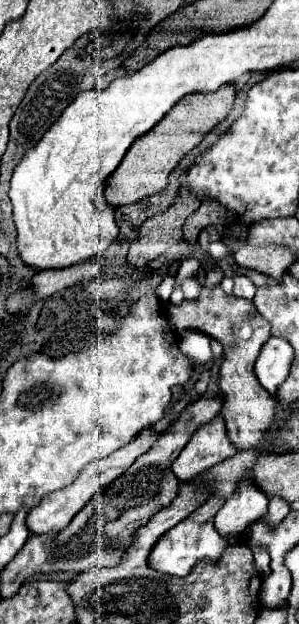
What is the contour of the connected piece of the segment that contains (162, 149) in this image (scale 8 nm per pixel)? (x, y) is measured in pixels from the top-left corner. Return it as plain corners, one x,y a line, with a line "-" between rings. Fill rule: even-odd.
225,84
219,88
219,92
211,92
211,96
203,96
203,92
195,92
195,96
187,96
187,100
181,100
171,114
167,114
151,132
143,134
129,150
119,168
113,176
107,180
107,188
103,192
105,200
111,206
123,206
139,202
151,194
163,192
167,186
167,176
175,170
175,166
181,162
181,158
191,152
207,132
211,132
221,120
227,118
227,114
233,108
235,102
235,86

